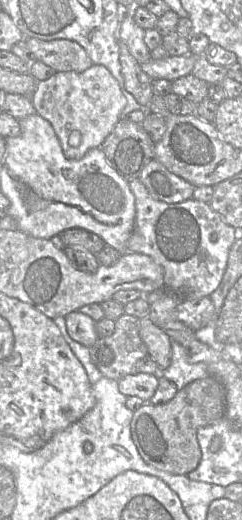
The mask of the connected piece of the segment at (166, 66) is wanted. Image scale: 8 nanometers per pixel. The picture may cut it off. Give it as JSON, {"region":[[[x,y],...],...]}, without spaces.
{"region":[[[168,56],[164,59],[150,59],[140,63],[140,67],[152,80],[166,79],[174,81],[192,73],[196,56]]]}

